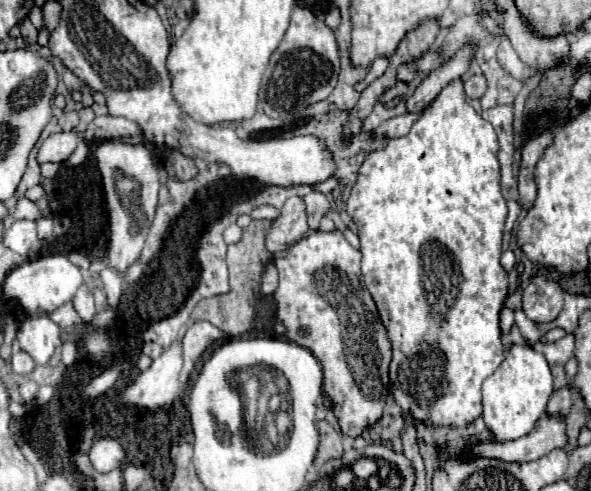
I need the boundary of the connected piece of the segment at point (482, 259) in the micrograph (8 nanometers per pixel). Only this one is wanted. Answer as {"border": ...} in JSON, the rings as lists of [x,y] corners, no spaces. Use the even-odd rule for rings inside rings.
{"border":[[[454,80],[422,112],[422,116],[414,122],[410,134],[402,138],[390,138],[382,150],[374,150],[366,156],[366,160],[360,166],[358,180],[350,192],[348,204],[346,204],[346,212],[352,216],[358,228],[364,284],[376,302],[378,314],[382,314],[382,324],[392,344],[390,396],[394,398],[396,406],[402,408],[404,414],[410,414],[414,420],[428,422],[432,426],[464,428],[472,424],[476,418],[480,418],[482,416],[480,386],[502,364],[506,356],[506,348],[502,344],[502,330],[500,330],[500,310],[508,294],[508,274],[500,264],[500,256],[502,256],[502,228],[504,228],[508,210],[506,210],[506,200],[500,190],[500,164],[498,164],[496,152],[498,152],[498,140],[496,140],[496,132],[492,124],[486,122],[466,102],[462,80]]]}

